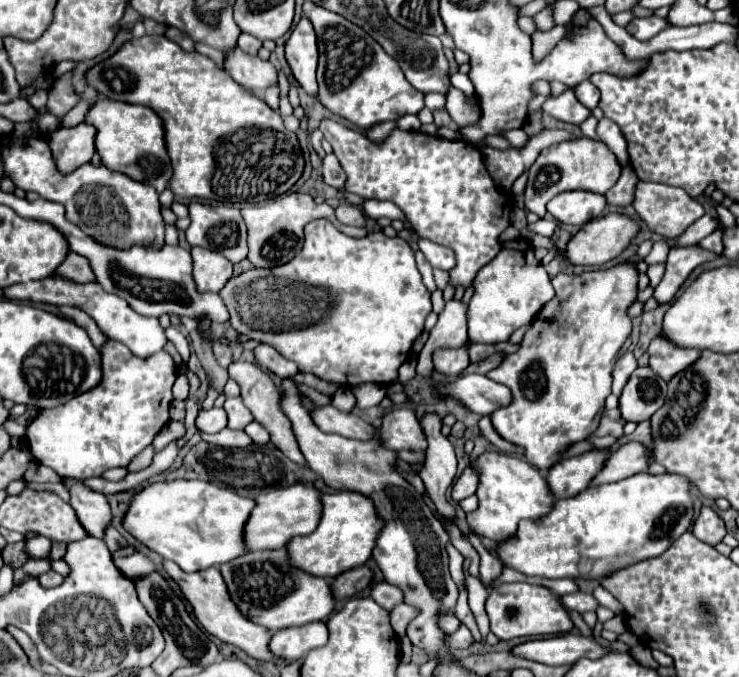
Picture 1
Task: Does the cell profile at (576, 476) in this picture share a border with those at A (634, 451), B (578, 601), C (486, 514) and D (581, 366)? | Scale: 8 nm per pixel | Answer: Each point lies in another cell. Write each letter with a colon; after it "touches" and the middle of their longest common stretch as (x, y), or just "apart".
A: touches (600, 468)
B: apart
C: touches (547, 487)
D: touches (553, 465)

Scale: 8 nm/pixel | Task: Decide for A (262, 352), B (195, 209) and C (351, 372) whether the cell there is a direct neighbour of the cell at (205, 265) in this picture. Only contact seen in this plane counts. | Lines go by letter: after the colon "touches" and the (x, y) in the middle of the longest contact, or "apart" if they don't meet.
A: apart
B: touches (214, 250)
C: touches (224, 284)

